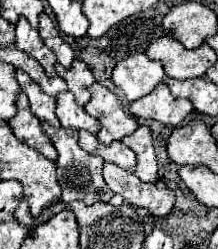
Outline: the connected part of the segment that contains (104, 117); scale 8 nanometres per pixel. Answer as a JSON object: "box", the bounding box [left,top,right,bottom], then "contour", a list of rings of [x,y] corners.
{"box":[85,83,137,145],"contour":[[[99,83],[91,85],[91,99],[85,105],[85,111],[99,119],[101,131],[97,133],[97,139],[103,145],[119,141],[137,129],[137,121],[123,111],[119,97]]]}

